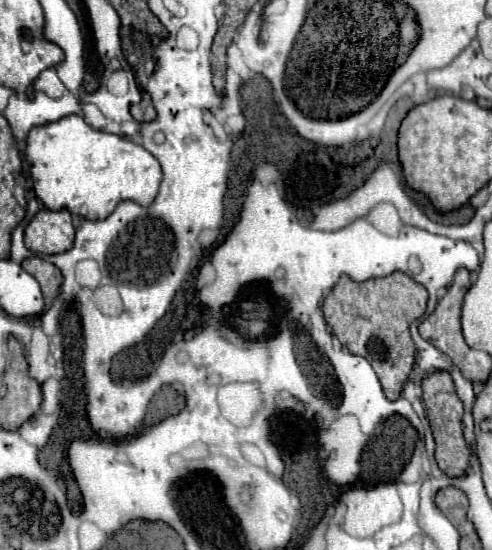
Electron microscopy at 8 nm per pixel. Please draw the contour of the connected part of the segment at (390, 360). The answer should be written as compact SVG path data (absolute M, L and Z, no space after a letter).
M394 272L368 282L352 282L342 276L332 294L324 298L322 310L332 334L356 356L366 358L380 378L388 400L396 400L414 366L416 346L410 338L410 324L426 312L428 292L404 272Z

